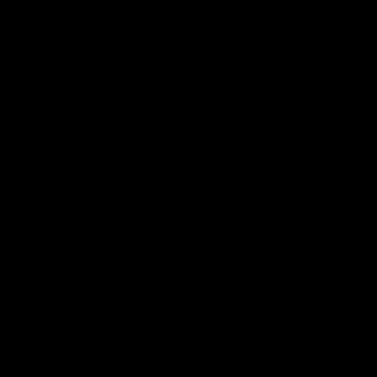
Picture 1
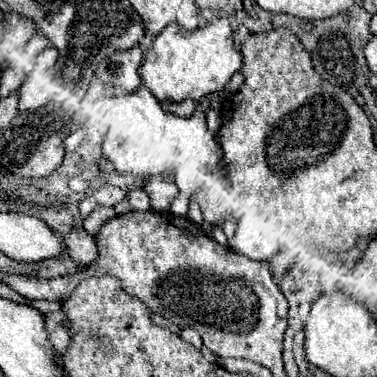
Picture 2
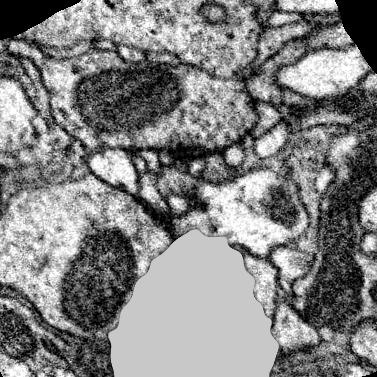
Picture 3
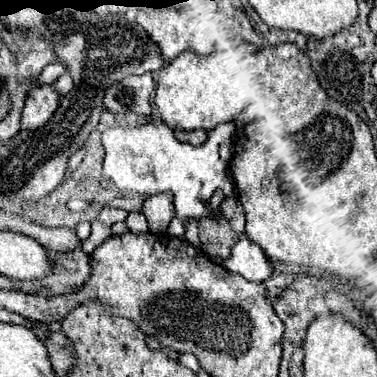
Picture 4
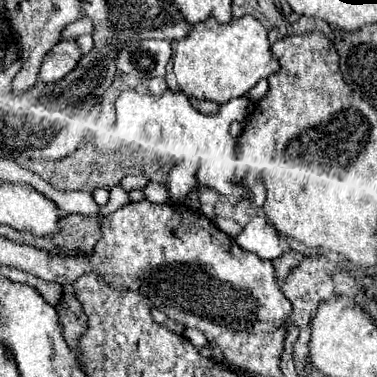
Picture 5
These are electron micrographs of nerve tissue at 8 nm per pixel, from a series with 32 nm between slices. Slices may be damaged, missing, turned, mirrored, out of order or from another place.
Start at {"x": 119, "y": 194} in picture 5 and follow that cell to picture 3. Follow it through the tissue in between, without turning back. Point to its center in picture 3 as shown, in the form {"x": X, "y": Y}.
{"x": 267, "y": 116}

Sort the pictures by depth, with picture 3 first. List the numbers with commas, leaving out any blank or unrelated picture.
3, 2, 4, 5

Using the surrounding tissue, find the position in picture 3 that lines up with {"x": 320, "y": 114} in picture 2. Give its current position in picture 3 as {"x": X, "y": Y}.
{"x": 95, "y": 309}

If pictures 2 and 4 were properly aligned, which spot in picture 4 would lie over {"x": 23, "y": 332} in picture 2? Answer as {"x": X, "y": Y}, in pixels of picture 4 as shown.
{"x": 19, "y": 353}

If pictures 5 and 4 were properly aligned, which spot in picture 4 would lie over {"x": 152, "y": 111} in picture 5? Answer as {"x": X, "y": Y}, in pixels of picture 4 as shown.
{"x": 140, "y": 144}

